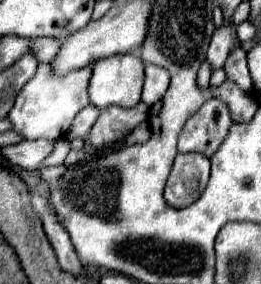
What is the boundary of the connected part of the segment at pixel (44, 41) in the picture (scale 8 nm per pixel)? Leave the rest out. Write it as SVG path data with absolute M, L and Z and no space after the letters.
M39 37L33 41L31 45L31 51L35 55L35 59L39 63L51 63L59 51L59 45L61 41L59 39L53 39L53 37Z

